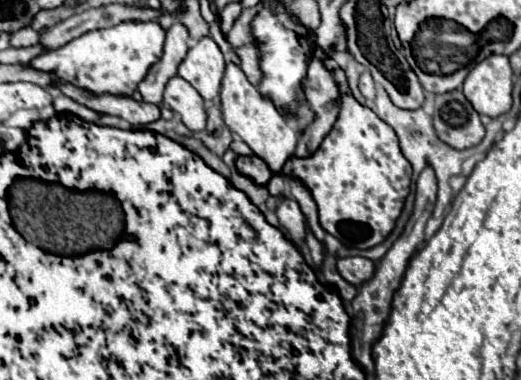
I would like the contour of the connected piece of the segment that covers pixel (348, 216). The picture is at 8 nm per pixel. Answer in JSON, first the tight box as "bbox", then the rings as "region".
{"bbox":[283,45,411,249],"region":[[[317,45],[313,57],[321,59],[335,75],[341,91],[341,113],[321,147],[307,159],[291,157],[285,163],[283,173],[301,179],[309,187],[319,207],[321,227],[327,233],[331,233],[345,245],[371,249],[387,239],[397,217],[401,215],[405,197],[409,195],[411,165],[399,149],[395,131],[387,127],[387,123],[383,123],[369,107],[363,107],[351,97],[347,79],[337,63],[325,57]]]}

